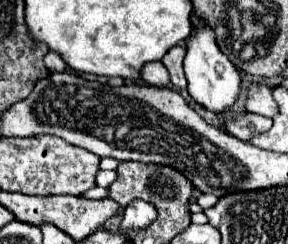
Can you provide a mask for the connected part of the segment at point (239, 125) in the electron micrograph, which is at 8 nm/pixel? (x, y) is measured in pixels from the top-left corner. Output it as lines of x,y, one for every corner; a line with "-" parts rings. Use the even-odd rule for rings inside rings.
246,113
246,115
230,119
226,123
226,131
242,141
250,141
254,135
266,133
270,127
272,127
272,119
266,119
266,117
254,115
254,113

